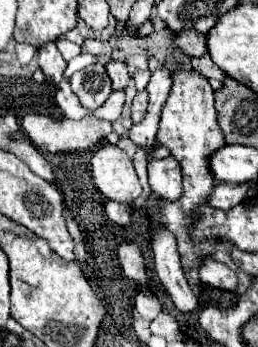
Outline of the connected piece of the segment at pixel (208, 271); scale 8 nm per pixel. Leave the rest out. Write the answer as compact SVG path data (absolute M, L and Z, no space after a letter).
M211 258L203 260L199 266L199 278L203 284L209 284L213 288L229 290L233 292L237 288L237 274L223 262L215 262Z

